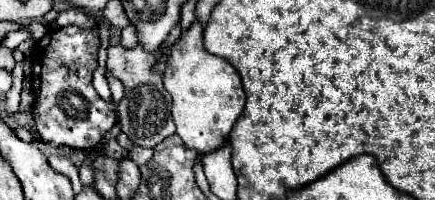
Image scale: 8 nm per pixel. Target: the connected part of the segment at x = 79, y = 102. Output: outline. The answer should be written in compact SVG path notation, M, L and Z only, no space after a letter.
M77 25L49 31L35 43L31 53L35 105L31 113L45 143L51 143L53 147L67 145L71 149L93 149L95 143L101 141L101 135L115 125L113 103L103 101L91 85L97 67L97 49L99 31L81 29Z

